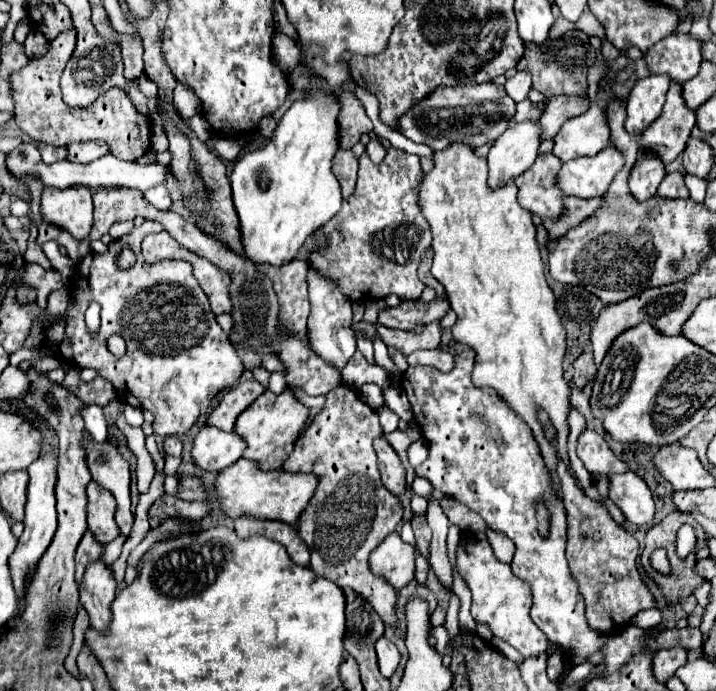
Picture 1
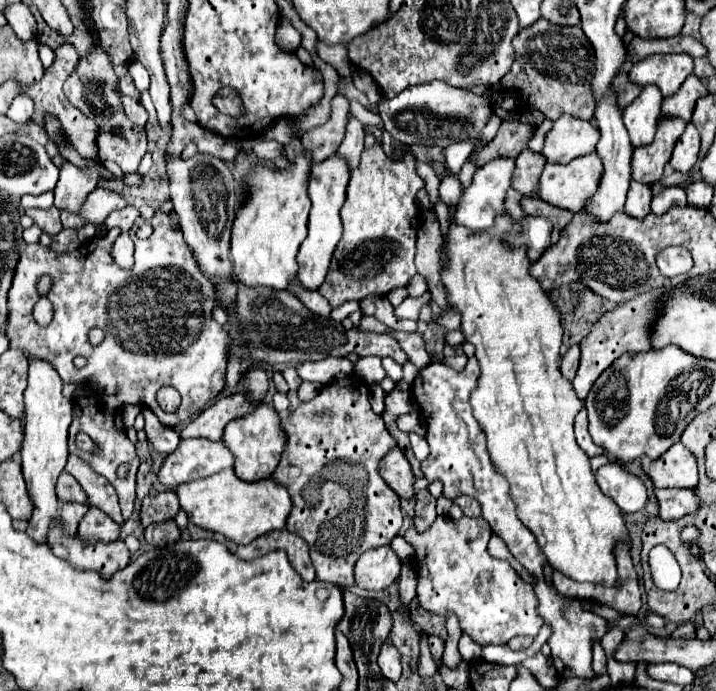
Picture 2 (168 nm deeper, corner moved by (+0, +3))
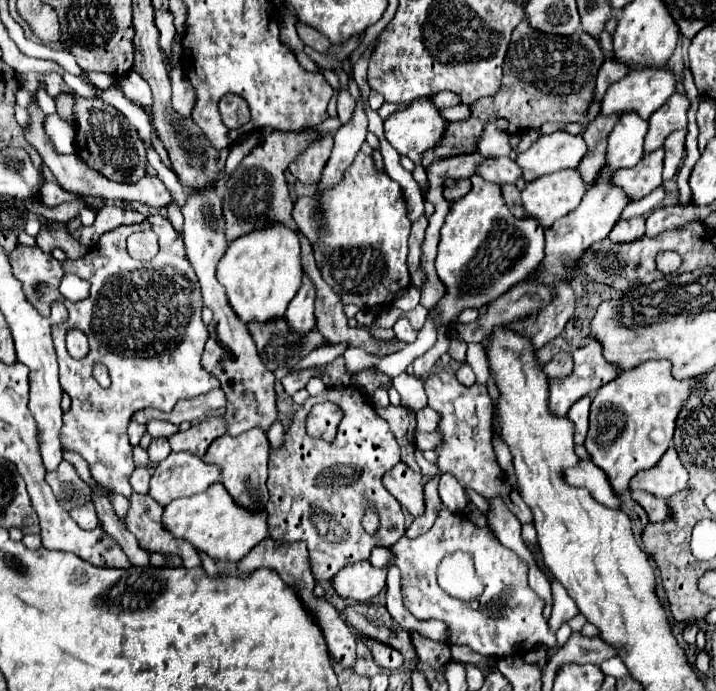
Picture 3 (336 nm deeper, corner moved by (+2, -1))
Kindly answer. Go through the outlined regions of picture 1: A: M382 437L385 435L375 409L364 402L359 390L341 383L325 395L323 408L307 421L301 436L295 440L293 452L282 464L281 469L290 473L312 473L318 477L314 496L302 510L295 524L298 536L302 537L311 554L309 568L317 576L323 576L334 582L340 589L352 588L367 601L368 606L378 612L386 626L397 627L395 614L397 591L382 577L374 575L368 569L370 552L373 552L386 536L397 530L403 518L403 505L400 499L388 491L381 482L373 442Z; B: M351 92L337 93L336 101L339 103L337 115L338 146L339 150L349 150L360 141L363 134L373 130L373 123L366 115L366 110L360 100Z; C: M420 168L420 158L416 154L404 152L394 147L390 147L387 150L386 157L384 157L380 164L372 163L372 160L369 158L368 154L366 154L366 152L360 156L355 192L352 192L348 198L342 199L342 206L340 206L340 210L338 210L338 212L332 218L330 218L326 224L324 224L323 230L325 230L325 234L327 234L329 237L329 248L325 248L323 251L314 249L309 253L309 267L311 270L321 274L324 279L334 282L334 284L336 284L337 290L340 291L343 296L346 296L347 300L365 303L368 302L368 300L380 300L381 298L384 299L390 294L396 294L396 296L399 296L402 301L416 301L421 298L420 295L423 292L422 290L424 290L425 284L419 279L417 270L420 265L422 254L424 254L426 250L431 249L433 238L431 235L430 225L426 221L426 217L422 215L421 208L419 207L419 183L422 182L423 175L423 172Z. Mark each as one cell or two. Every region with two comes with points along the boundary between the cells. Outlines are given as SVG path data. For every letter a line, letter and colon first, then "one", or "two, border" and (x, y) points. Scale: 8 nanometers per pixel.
A: one
B: one
C: one

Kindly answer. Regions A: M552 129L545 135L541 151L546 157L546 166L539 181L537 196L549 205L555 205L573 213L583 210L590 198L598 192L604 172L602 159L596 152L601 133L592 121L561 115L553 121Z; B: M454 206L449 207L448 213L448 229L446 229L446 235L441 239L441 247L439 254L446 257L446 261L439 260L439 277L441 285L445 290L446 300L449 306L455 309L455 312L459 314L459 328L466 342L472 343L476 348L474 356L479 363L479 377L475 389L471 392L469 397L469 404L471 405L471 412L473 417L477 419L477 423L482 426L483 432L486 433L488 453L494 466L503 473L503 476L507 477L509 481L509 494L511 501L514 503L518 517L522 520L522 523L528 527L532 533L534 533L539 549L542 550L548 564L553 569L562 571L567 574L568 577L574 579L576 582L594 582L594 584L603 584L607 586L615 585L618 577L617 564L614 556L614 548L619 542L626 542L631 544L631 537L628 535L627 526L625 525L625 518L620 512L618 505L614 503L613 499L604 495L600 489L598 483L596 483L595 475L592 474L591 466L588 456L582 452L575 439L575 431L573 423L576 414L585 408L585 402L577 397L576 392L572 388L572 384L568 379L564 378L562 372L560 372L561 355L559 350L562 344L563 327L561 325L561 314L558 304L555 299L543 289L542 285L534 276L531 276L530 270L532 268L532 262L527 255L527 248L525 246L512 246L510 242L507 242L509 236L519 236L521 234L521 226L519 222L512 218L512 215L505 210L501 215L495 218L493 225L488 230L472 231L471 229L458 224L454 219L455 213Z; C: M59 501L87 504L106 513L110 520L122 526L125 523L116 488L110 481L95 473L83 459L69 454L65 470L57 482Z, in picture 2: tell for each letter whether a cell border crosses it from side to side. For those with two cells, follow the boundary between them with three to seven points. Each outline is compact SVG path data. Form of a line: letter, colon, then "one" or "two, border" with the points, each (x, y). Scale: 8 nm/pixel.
A: two, border (594, 153), (582, 154), (564, 163), (546, 162)
B: one
C: two, border (65, 471), (81, 486), (87, 503)

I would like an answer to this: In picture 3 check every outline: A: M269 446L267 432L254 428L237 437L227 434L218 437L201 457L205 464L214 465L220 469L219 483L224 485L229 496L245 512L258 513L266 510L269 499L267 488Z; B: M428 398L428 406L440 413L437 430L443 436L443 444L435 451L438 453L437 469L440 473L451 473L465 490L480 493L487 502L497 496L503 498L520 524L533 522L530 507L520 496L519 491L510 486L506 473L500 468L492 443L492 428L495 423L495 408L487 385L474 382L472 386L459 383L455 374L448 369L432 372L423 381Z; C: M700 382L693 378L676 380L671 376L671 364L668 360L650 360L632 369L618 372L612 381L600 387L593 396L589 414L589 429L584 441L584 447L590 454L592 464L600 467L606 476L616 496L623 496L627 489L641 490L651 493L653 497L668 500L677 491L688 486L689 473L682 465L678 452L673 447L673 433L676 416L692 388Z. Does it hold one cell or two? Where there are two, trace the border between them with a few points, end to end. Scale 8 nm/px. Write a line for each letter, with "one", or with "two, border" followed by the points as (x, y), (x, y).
A: one
B: one
C: two, border (672, 444), (668, 446), (653, 465), (640, 470), (629, 481), (629, 487)

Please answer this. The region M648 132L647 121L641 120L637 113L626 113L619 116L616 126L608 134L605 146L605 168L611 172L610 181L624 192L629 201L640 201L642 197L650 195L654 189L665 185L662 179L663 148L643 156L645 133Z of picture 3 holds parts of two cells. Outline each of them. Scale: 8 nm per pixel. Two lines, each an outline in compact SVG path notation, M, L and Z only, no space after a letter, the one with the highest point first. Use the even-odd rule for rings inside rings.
M637 113L619 116L616 126L608 134L605 168L613 173L637 165L643 159L644 137L647 132L647 121L641 120Z
M663 148L652 152L639 161L637 165L628 169L613 172L610 181L624 192L629 201L640 201L642 197L650 195L654 189L665 185L662 179Z

